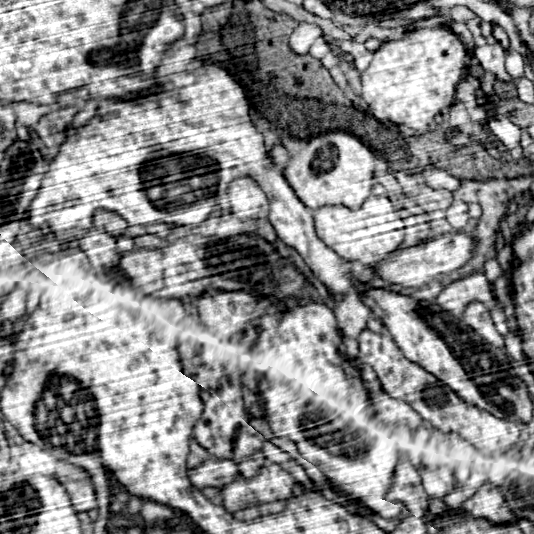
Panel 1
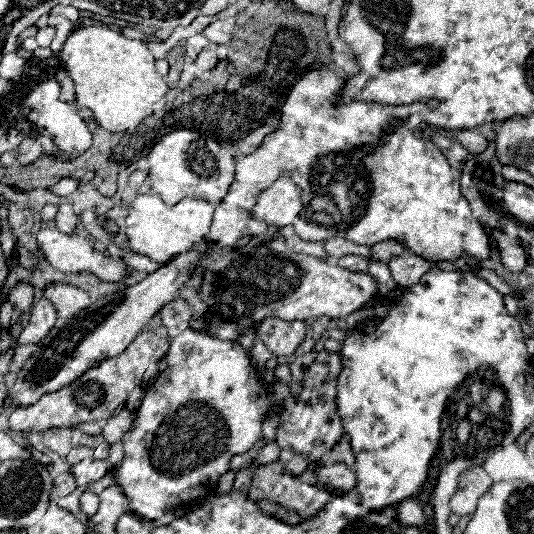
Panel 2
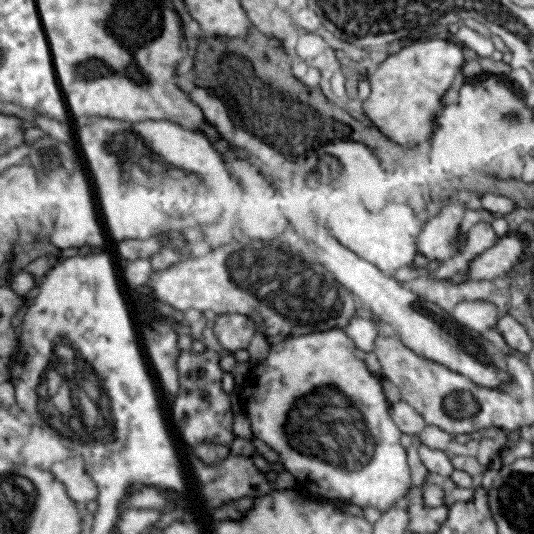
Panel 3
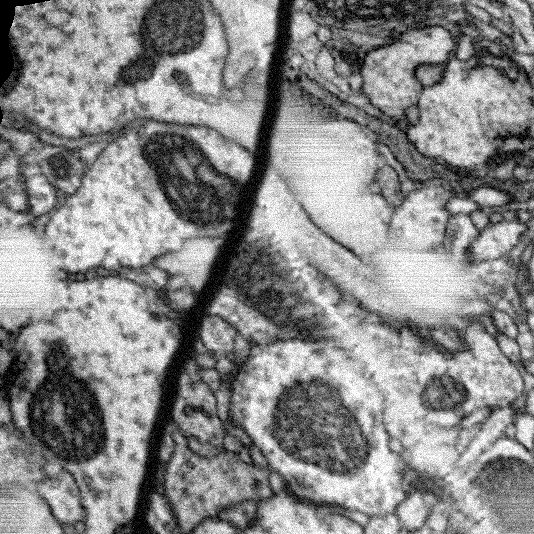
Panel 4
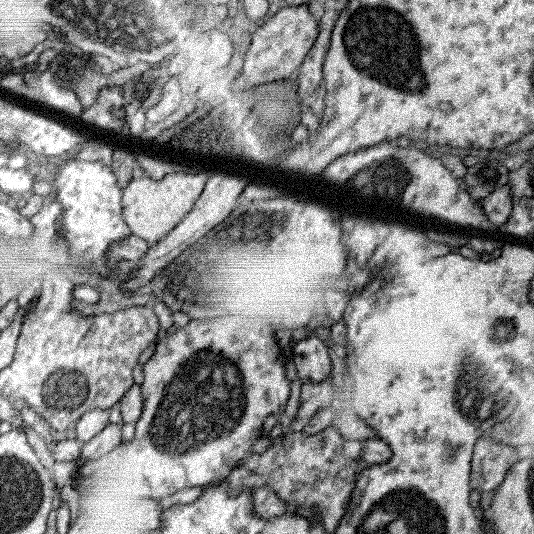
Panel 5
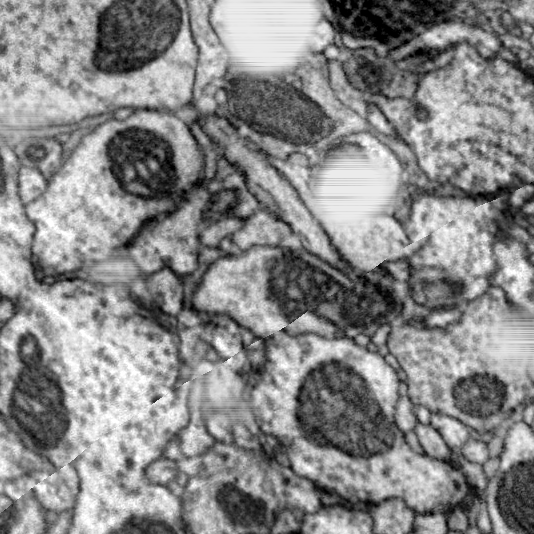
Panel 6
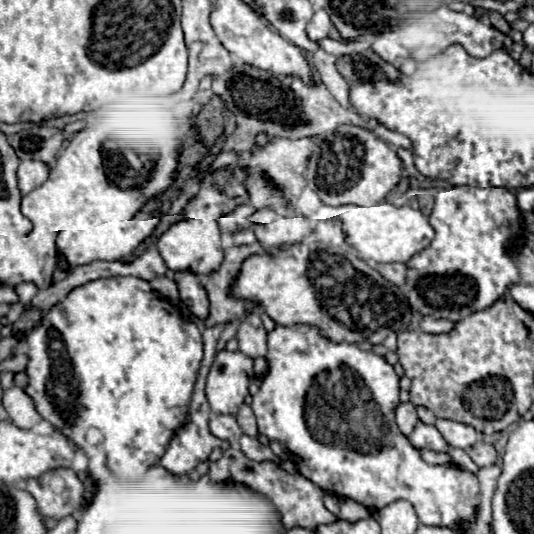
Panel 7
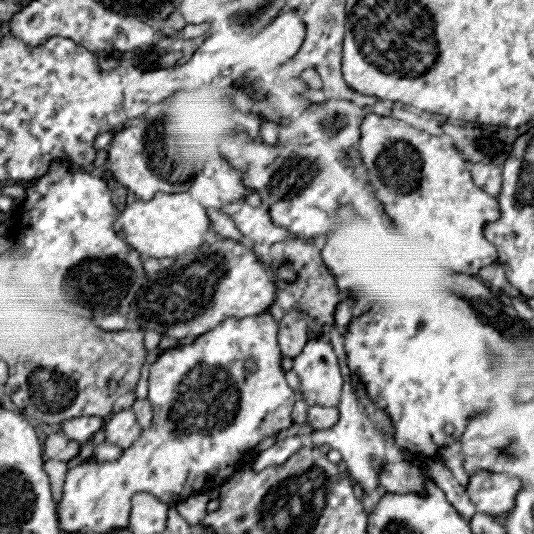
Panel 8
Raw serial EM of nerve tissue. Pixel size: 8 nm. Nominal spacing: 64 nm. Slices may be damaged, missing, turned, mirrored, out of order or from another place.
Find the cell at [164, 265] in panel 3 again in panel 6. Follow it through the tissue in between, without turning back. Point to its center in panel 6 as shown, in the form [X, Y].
[167, 289]

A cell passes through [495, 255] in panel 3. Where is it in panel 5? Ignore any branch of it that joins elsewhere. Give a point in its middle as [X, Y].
[0, 217]

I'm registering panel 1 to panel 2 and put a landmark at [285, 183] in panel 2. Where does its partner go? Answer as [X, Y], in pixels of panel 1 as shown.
[240, 184]

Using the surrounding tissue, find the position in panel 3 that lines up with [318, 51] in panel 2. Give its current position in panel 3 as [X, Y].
[204, 66]

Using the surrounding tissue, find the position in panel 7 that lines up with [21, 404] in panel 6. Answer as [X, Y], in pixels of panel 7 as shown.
[47, 397]

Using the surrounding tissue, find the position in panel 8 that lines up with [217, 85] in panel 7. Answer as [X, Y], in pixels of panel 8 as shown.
[304, 92]

